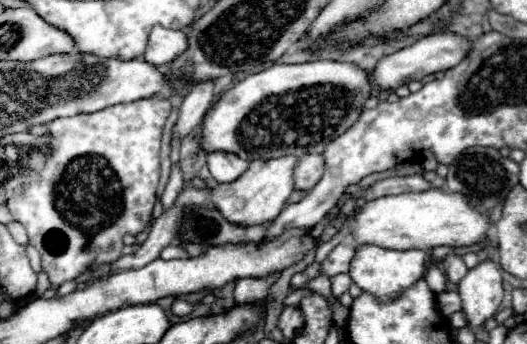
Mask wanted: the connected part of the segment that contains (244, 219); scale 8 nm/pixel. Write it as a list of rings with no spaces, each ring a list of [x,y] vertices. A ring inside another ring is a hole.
[[[281,156],[273,160],[253,160],[249,168],[243,172],[243,176],[239,176],[235,182],[215,186],[211,200],[215,208],[227,220],[235,224],[255,226],[255,224],[271,222],[283,210],[283,200],[287,200],[287,196],[295,190],[293,168],[297,166],[297,162],[299,162],[297,156]]]

